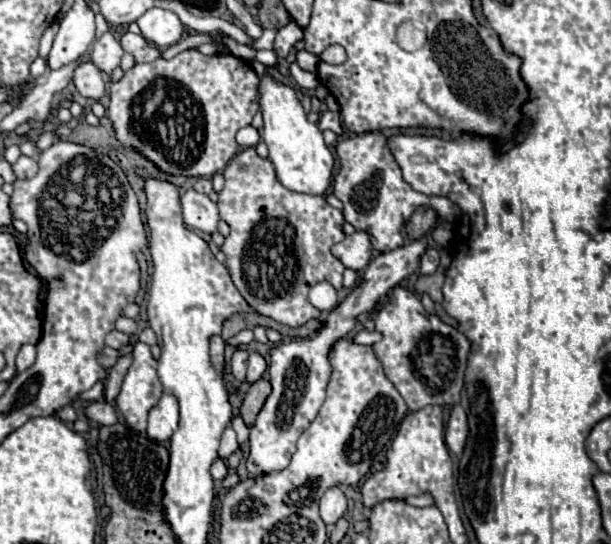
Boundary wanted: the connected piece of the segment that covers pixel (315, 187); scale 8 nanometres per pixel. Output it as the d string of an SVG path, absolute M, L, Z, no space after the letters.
M264 73L258 79L258 105L264 117L262 139L270 149L270 161L276 167L280 183L298 193L324 195L330 185L334 157L322 139L322 131L318 125L306 119L306 113L292 87L276 81L270 73Z

